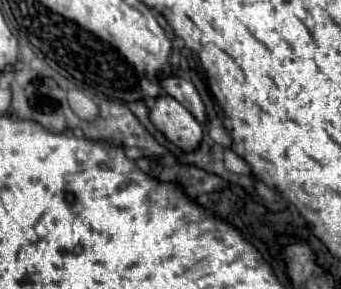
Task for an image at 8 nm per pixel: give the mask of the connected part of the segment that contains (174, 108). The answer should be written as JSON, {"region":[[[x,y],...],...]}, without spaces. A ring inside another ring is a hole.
{"region":[[[165,95],[161,101],[155,101],[155,107],[149,113],[151,123],[185,153],[199,149],[203,141],[203,127],[195,121],[195,117],[173,97]]]}

